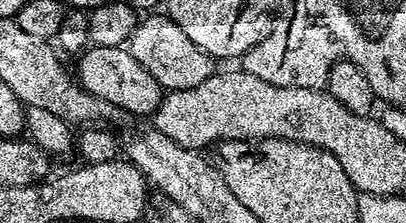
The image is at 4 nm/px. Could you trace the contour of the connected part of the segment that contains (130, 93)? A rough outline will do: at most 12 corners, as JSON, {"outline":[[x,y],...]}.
{"outline":[[90,46],[75,78],[87,93],[149,117],[163,89],[128,46]]}

